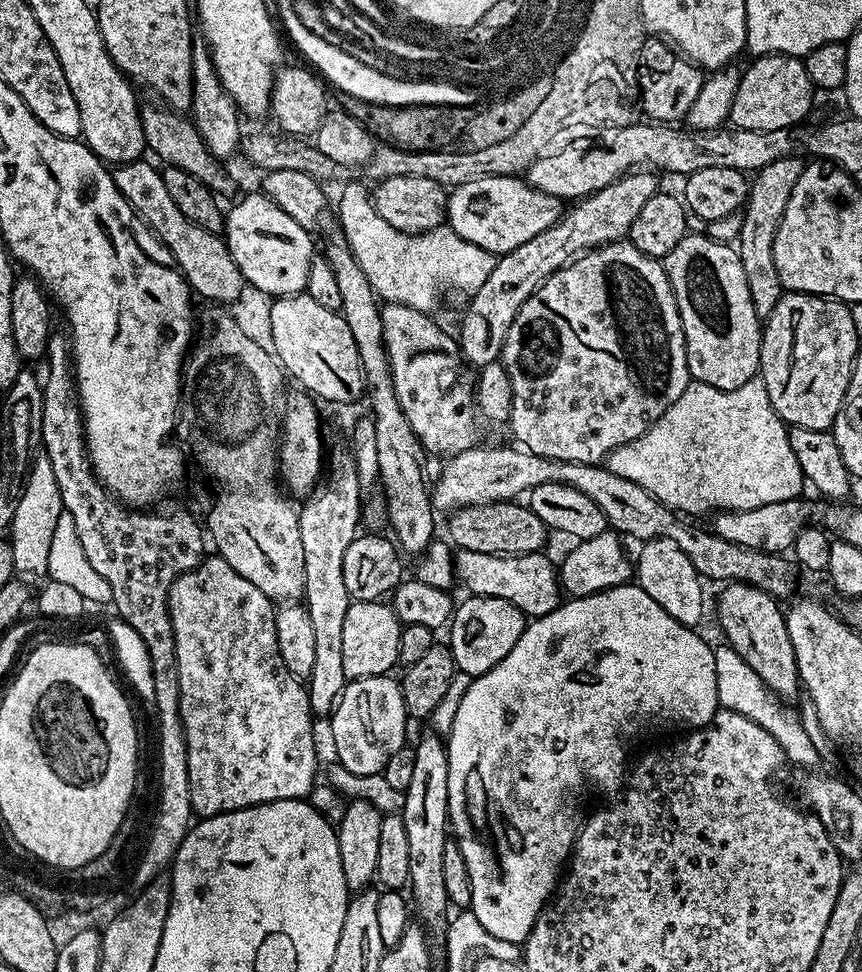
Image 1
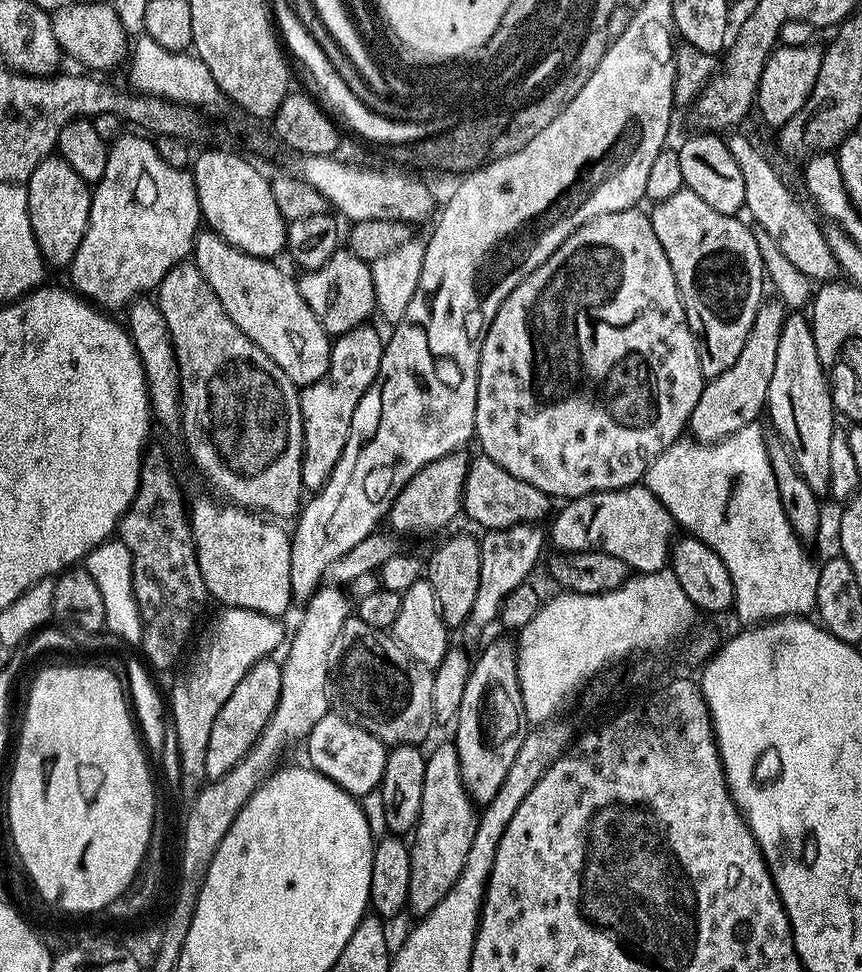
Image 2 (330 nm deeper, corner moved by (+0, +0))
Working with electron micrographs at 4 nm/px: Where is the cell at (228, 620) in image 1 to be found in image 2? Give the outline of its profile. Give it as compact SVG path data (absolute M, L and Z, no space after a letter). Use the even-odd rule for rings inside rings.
M272 658L259 660L246 674L246 678L238 682L234 694L226 698L226 706L218 710L218 718L214 718L214 730L210 730L210 742L206 745L206 777L209 781L222 778L226 770L235 766L252 749L270 714L274 714L274 706L282 690L282 667L274 661Z

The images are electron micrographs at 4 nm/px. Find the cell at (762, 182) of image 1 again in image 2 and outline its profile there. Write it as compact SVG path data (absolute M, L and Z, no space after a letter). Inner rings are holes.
M761 303L758 314L754 314L750 334L746 334L742 354L734 358L734 366L722 370L722 374L711 377L705 383L698 398L698 406L694 406L688 419L687 431L693 441L715 444L716 441L724 440L730 434L742 430L747 424L757 423L761 419L759 416L762 416L768 402L770 377L774 375L774 362L778 358L778 340L782 338L782 326L786 315L784 304L768 303Z

